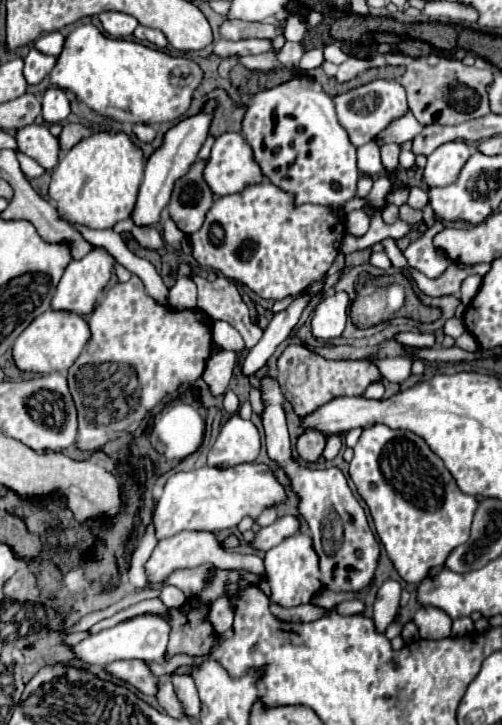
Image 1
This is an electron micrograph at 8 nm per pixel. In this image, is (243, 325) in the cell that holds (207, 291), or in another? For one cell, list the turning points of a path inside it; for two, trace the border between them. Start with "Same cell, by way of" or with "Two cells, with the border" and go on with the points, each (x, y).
Same cell, by way of (229, 304)

